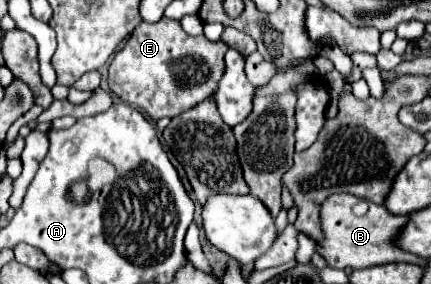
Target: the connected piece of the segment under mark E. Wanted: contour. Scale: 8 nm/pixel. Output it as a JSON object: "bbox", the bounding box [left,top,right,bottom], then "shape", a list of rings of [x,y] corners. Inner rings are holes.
{"bbox":[108,17,228,121],"shape":[[[162,17],[158,23],[140,23],[132,35],[128,37],[126,45],[114,55],[110,69],[108,69],[108,87],[110,91],[122,99],[124,103],[142,109],[150,115],[152,121],[158,121],[160,117],[176,117],[188,109],[192,109],[196,103],[212,95],[218,87],[218,81],[224,73],[224,53],[228,51],[228,45],[218,41],[212,43],[204,35],[192,37],[182,27],[180,21]]]}

